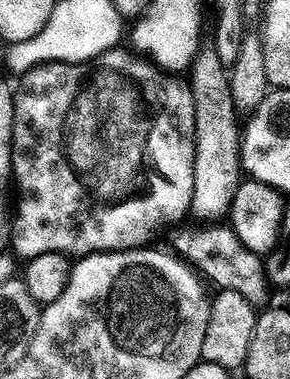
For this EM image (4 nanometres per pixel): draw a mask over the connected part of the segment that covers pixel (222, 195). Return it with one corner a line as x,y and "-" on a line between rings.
213,51
199,52
188,69
189,75
194,99
194,190
189,212
210,221
206,223
214,223
227,214
240,184
239,114
230,94
227,66
220,63

